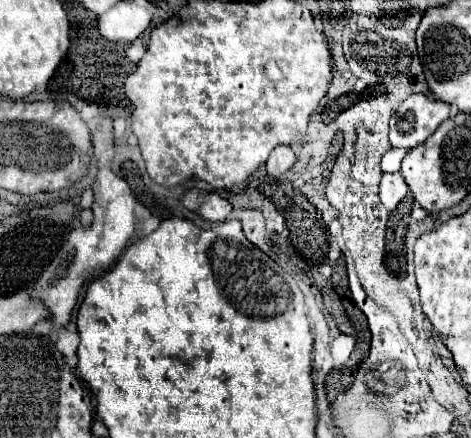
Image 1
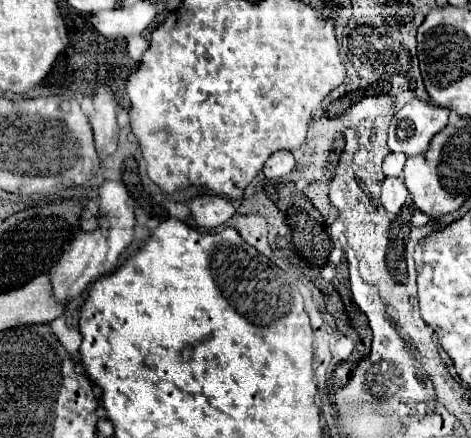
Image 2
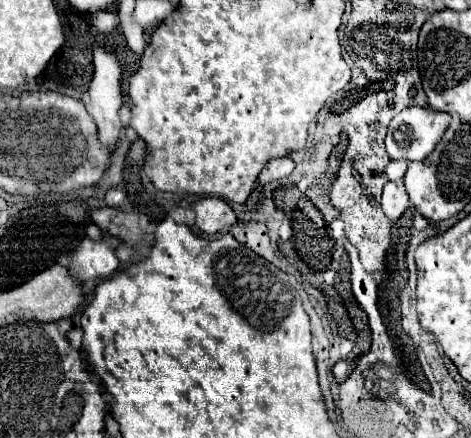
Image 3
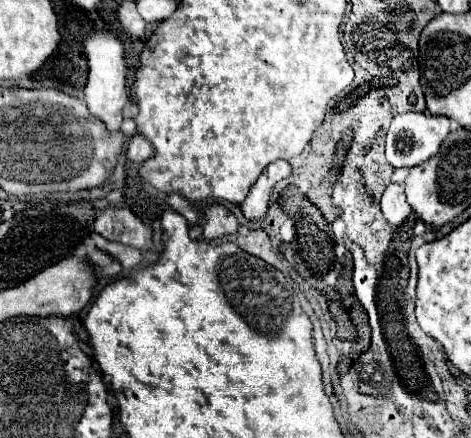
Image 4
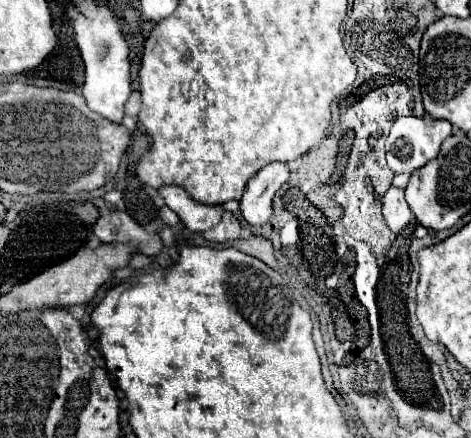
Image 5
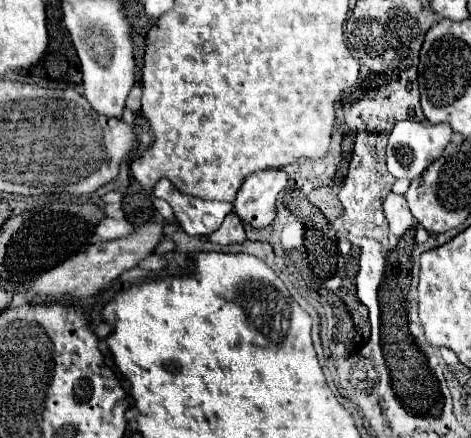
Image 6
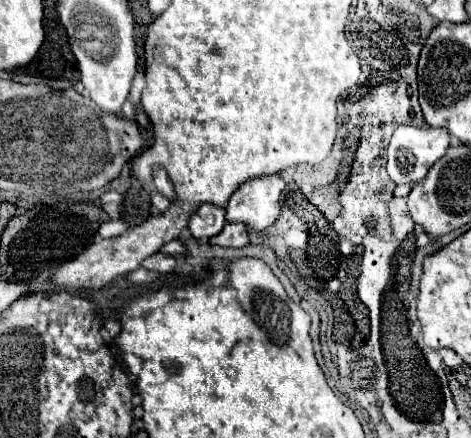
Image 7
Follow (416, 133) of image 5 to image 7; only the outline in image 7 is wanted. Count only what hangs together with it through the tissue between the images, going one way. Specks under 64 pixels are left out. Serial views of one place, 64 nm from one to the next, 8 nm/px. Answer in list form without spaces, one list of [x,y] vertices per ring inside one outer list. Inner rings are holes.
[[[398,126],[388,144],[388,174],[396,184],[412,184],[426,176],[430,166],[442,158],[448,150],[450,134],[446,128],[416,128],[416,126]]]

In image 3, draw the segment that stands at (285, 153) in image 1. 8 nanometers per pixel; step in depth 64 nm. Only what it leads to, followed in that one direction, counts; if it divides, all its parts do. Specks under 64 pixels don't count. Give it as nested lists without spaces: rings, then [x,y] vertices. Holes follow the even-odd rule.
[[[272,158],[270,162],[266,162],[266,166],[260,172],[260,184],[284,178],[292,170],[294,170],[294,160],[292,158]]]

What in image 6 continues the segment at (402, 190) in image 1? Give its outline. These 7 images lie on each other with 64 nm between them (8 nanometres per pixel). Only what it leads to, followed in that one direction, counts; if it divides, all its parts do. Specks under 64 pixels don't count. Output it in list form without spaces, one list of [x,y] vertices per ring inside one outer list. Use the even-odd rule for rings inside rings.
[[[390,192],[386,196],[386,200],[384,200],[384,216],[386,216],[388,224],[390,224],[390,232],[394,236],[398,236],[398,238],[414,224],[414,216],[412,216],[412,212],[408,208],[408,202],[406,202],[406,198],[402,194]]]

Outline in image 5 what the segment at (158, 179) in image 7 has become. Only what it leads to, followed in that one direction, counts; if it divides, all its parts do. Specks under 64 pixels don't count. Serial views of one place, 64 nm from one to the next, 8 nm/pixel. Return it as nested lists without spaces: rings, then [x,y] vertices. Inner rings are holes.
[[[166,186],[166,188],[160,188],[158,192],[164,198],[166,206],[172,208],[180,216],[184,226],[192,232],[204,232],[204,230],[210,230],[212,226],[216,226],[220,222],[220,214],[224,210],[232,210],[232,212],[238,210],[238,202],[226,202],[220,206],[200,204],[200,202],[192,200],[178,186]]]

